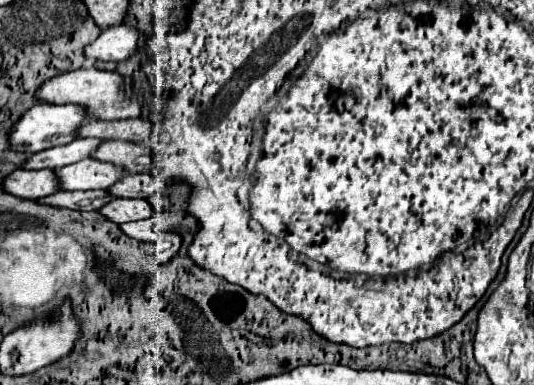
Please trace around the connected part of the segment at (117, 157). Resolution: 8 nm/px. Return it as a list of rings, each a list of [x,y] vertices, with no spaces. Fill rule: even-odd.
[[[101,142],[97,146],[97,150],[91,154],[91,158],[101,160],[101,162],[111,162],[115,166],[119,166],[125,172],[139,172],[139,164],[137,158],[143,156],[143,152],[149,152],[145,146],[141,144],[131,144],[131,142]]]

